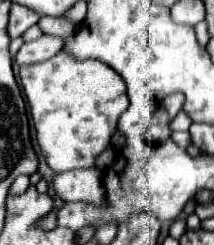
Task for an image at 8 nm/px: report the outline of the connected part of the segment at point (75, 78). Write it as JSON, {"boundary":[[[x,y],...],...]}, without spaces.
{"boundary":[[[62,49],[42,63],[22,65],[20,83],[48,167],[54,173],[94,167],[94,159],[110,147],[118,119],[128,107],[126,83],[120,75],[102,61],[78,61]]]}

